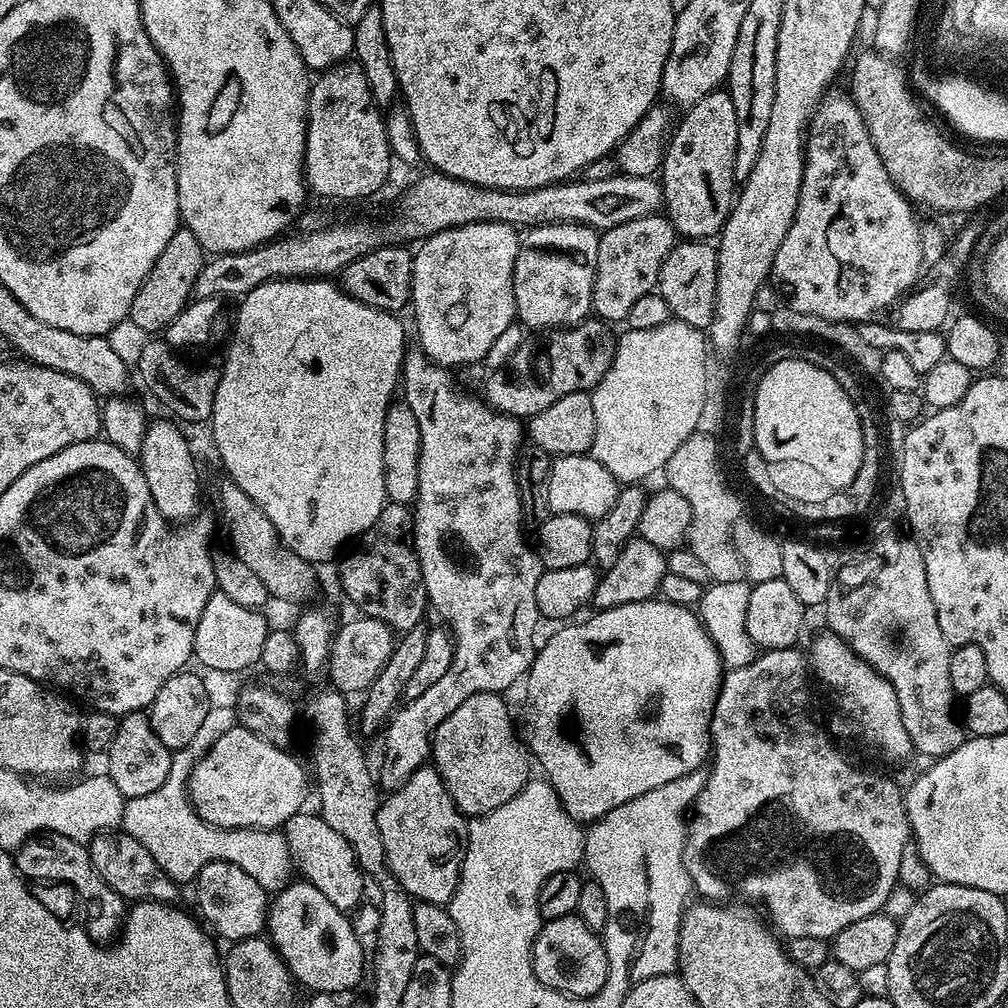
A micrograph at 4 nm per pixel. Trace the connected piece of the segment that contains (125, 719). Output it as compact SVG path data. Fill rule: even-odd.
M127 712L119 717L116 733L106 753L106 775L114 782L114 786L118 786L125 798L142 798L142 794L154 794L154 790L166 782L166 774L170 774L172 754L173 749L162 746L144 712Z

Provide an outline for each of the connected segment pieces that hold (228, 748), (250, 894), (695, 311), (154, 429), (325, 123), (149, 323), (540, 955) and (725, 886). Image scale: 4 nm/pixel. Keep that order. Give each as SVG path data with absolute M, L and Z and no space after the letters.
M245 728L226 730L192 767L188 798L198 815L216 828L283 829L284 823L305 807L308 792L310 796L309 769L292 754Z
M215 860L202 866L202 870L194 881L195 888L196 904L201 912L199 915L203 923L221 941L222 939L228 940L227 942L245 940L251 936L259 936L265 931L268 923L270 896L262 886L258 886L254 878L250 878L250 874L246 874L246 870L238 870L238 866L230 862Z
M703 239L676 243L670 254L666 254L666 262L662 262L656 288L660 296L666 298L666 306L670 306L675 319L701 330L708 329L716 298L716 248Z
M153 419L149 423L142 438L138 463L146 478L146 486L150 486L150 498L154 506L158 506L158 514L169 522L187 522L201 511L200 472L196 469L196 456L180 429L183 427L168 420Z
M355 59L319 73L308 89L308 129L304 178L309 189L328 200L360 200L387 185L393 158L382 108L370 94L366 74Z
M177 228L174 238L166 242L166 250L158 254L158 262L154 262L150 274L146 274L138 294L134 294L134 302L128 311L130 324L148 332L144 334L163 333L193 299L194 284L198 282L198 274L204 269L205 263L206 253L198 238L194 238L188 228Z
M575 914L566 918L554 918L545 920L541 923L540 932L534 938L532 943L532 965L534 974L538 982L542 982L553 992L561 993L565 996L593 996L606 986L608 977L607 950L604 948L604 941L582 918Z
M799 647L783 648L782 650L764 650L757 655L756 659L750 661L741 668L729 668L725 671L720 682L720 693L716 699L716 705L712 711L712 742L711 747L714 751L710 756L710 768L712 764L712 773L709 771L704 780L702 790L698 794L696 803L690 809L690 819L688 820L688 833L684 843L684 865L692 879L692 887L697 897L703 898L708 902L751 902L753 905L761 904L768 911L767 919L771 927L775 929L781 937L784 938L822 938L831 941L832 937L837 936L850 922L858 922L858 918L873 916L875 912L883 909L884 903L890 897L891 892L898 886L900 875L898 874L898 862L902 862L902 850L910 842L910 829L908 826L908 811L904 805L904 792L888 776L879 776L876 772L867 772L864 768L859 768L856 764L851 764L838 749L832 745L832 740L826 733L820 729L820 724L814 717L808 713L808 680L810 681L810 665L808 657Z

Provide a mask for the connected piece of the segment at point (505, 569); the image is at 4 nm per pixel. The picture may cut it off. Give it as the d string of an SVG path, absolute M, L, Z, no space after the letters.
M408 350L404 354L404 371L402 373L402 400L410 406L414 412L414 419L418 422L418 434L420 435L420 453L418 454L418 490L414 501L414 511L410 516L410 543L412 551L420 563L422 578L424 579L424 594L427 603L432 603L432 608L445 620L447 631L452 637L452 649L454 658L450 670L430 686L430 690L422 690L418 698L407 701L403 706L397 707L392 713L386 727L383 729L384 736L384 761L378 768L378 784L385 793L391 794L398 792L400 787L412 777L419 768L425 767L429 763L430 753L432 751L432 734L466 698L474 694L483 692L507 693L507 688L511 684L521 683L522 678L527 677L528 669L532 667L532 660L536 657L538 651L537 641L532 641L532 635L536 632L536 623L541 623L542 617L538 606L534 602L534 589L538 586L538 578L542 571L539 556L536 555L533 545L524 541L525 529L522 527L522 517L520 515L520 491L516 481L516 459L520 456L522 445L526 440L526 432L522 427L521 421L517 417L509 416L507 412L498 412L495 408L489 406L479 395L467 396L464 392L456 389L456 384L452 381L452 376L447 367L435 364L428 356L419 350Z

